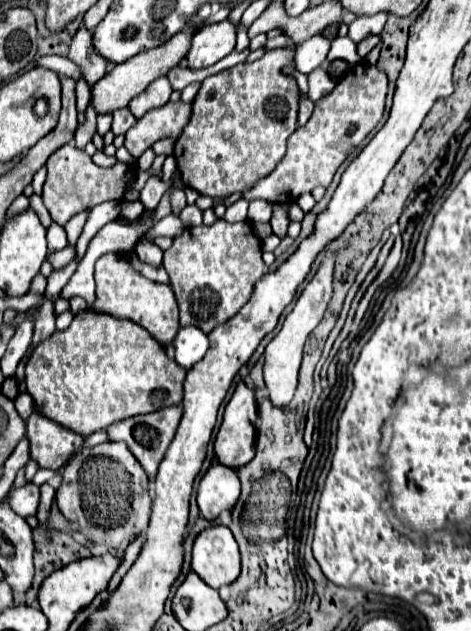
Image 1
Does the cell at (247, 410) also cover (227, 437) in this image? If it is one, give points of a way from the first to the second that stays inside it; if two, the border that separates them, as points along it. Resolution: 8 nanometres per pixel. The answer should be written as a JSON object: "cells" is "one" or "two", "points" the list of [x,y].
{"cells":"one","points":[[235,424]]}

